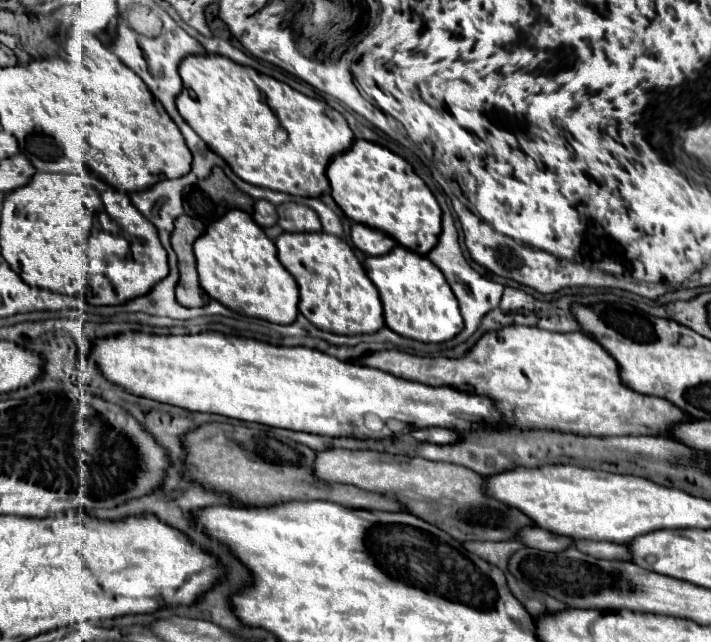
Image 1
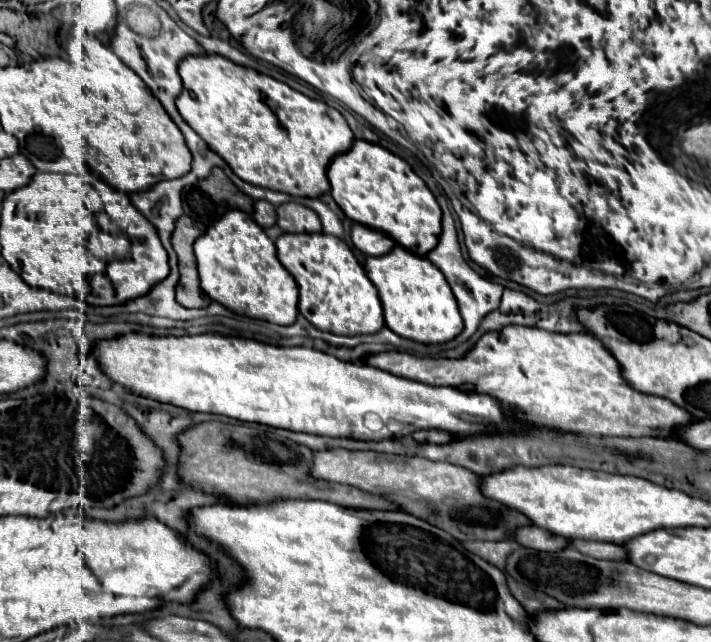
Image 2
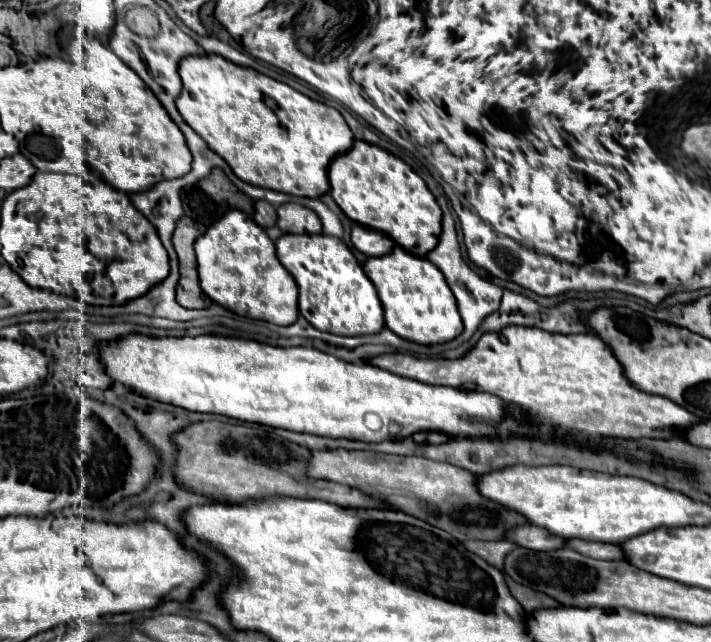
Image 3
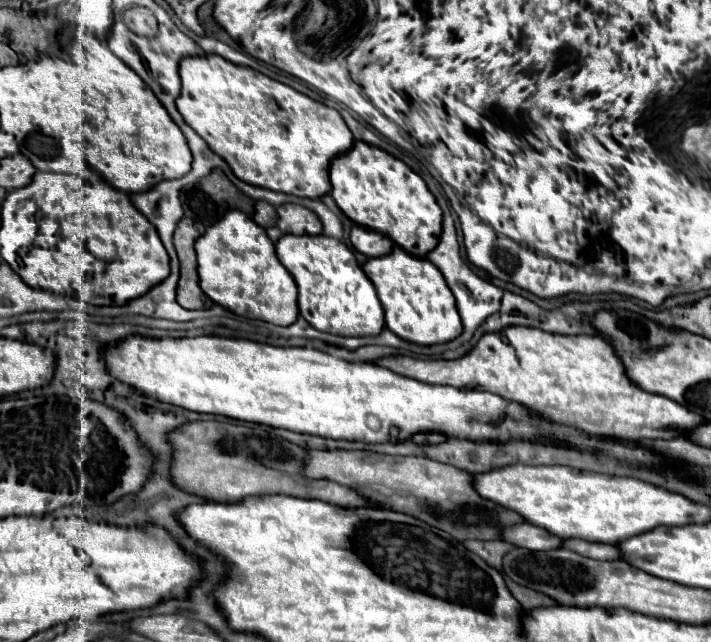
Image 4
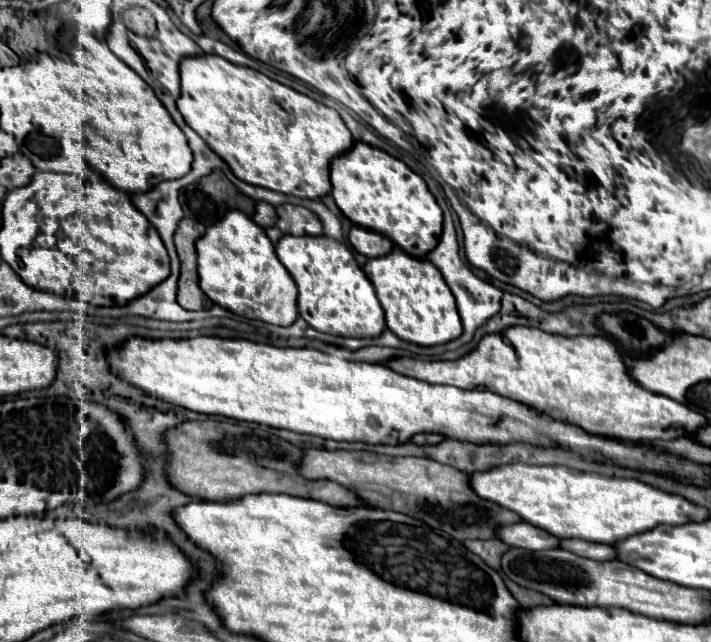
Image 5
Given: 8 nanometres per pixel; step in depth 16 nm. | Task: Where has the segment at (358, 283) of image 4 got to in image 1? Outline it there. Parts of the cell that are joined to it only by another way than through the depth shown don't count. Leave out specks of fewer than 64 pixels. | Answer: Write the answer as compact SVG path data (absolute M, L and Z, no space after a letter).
M284 232L276 238L278 258L300 288L300 312L320 330L334 334L366 334L384 326L378 290L366 276L352 248L326 232Z

